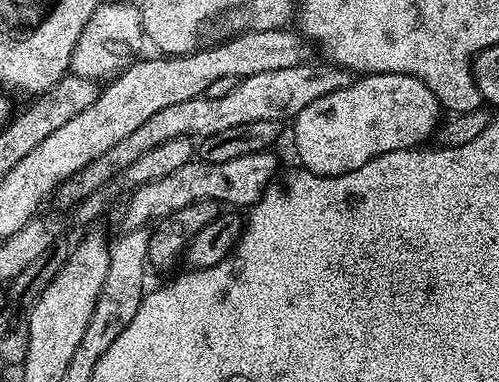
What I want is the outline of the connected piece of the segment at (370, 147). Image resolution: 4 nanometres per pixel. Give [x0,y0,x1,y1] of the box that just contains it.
[294,74,440,176]

